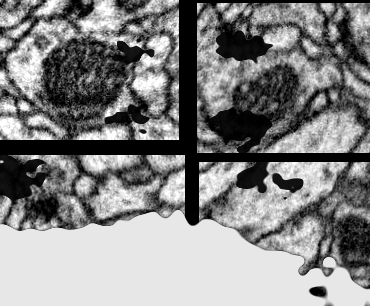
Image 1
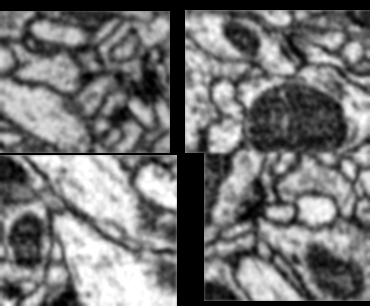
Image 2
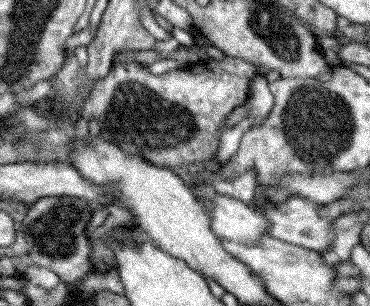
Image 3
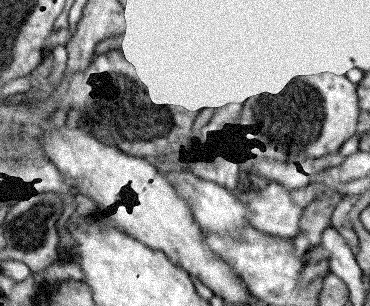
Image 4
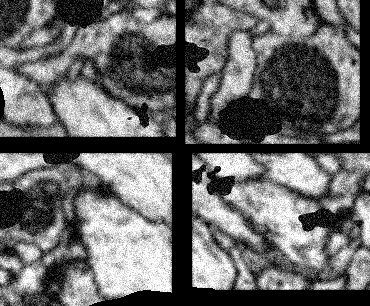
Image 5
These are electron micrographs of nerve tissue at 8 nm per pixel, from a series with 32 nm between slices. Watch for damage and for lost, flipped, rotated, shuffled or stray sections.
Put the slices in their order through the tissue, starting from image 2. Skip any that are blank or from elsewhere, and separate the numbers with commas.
2, 1, 5, 4, 3

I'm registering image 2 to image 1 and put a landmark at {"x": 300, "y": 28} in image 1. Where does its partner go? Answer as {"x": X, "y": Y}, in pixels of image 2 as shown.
{"x": 300, "y": 196}

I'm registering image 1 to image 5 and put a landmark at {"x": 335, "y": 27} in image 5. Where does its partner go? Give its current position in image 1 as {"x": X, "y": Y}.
{"x": 49, "y": 19}

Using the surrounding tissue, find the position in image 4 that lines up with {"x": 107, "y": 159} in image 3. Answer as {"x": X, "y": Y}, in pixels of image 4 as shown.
{"x": 82, "y": 152}

